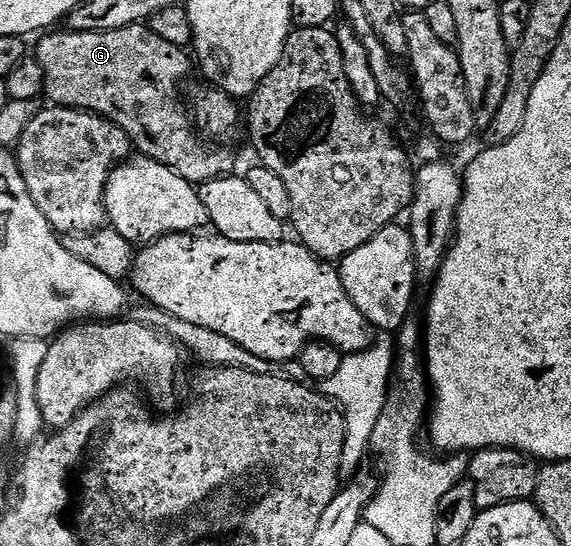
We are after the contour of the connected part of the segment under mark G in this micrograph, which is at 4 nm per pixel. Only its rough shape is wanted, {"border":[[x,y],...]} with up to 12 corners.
{"border":[[143,24],[44,33],[48,103],[108,118],[193,184],[234,171],[175,85],[193,62]]}

